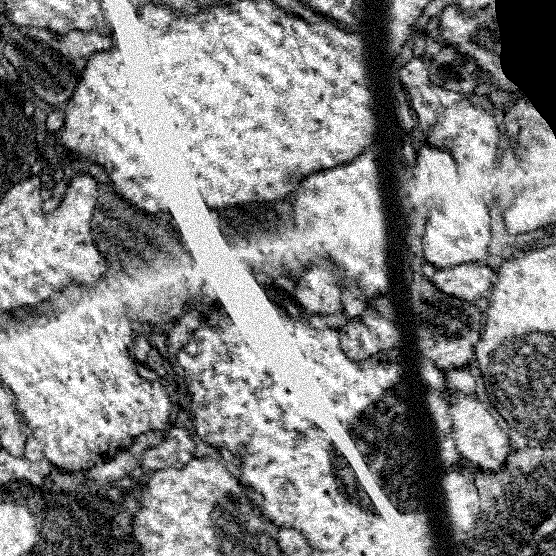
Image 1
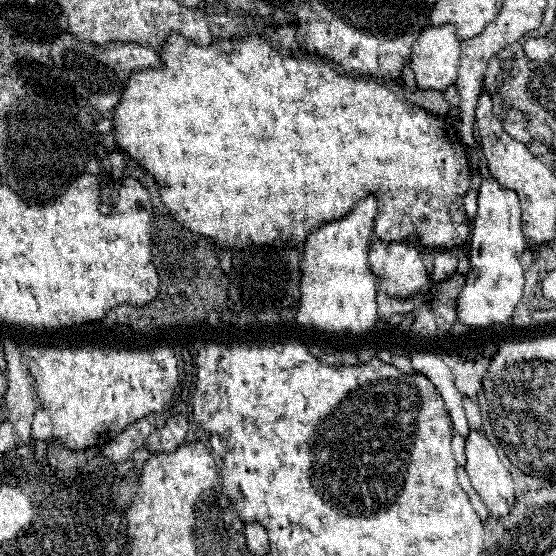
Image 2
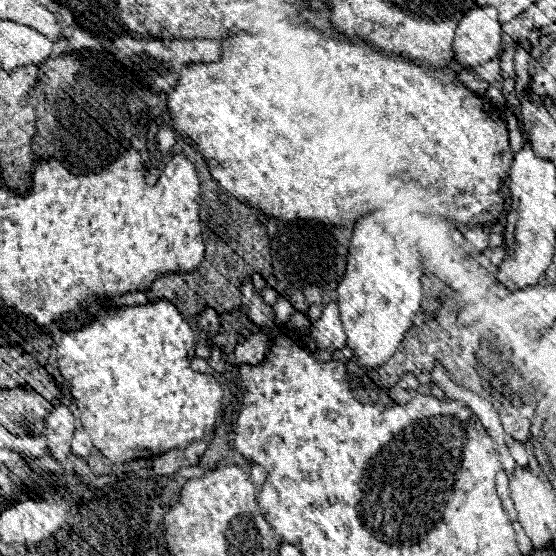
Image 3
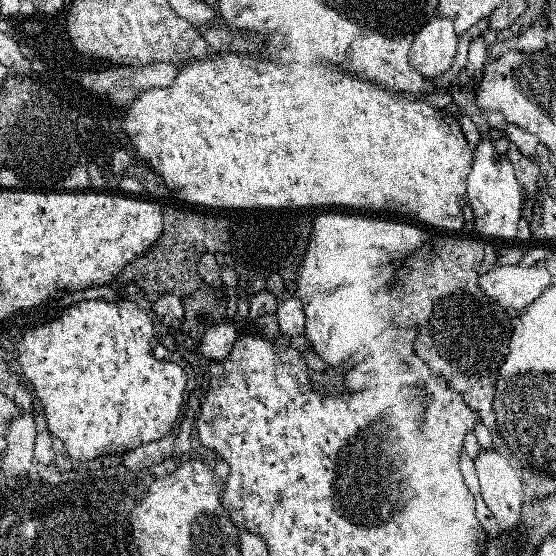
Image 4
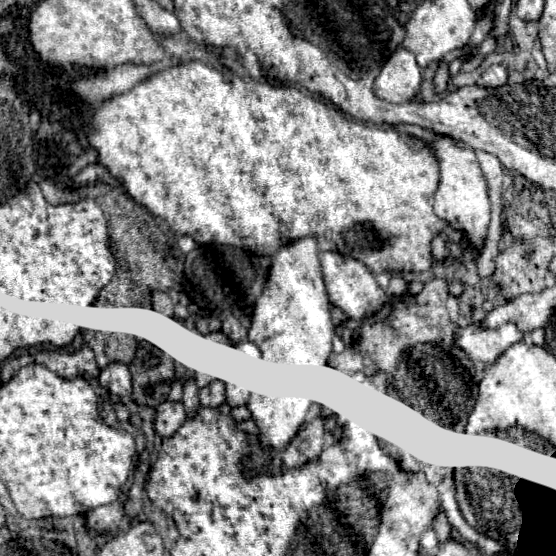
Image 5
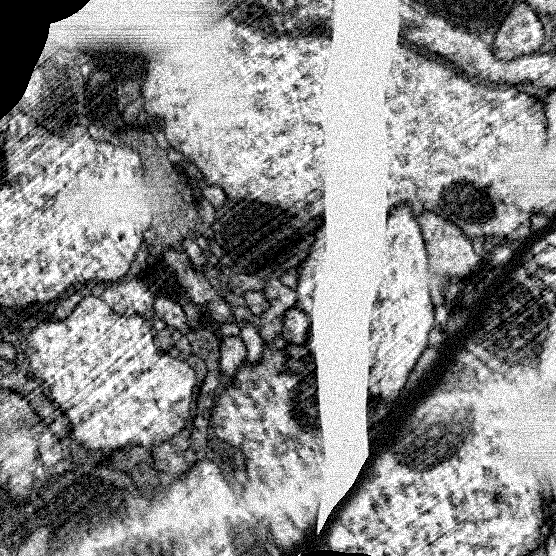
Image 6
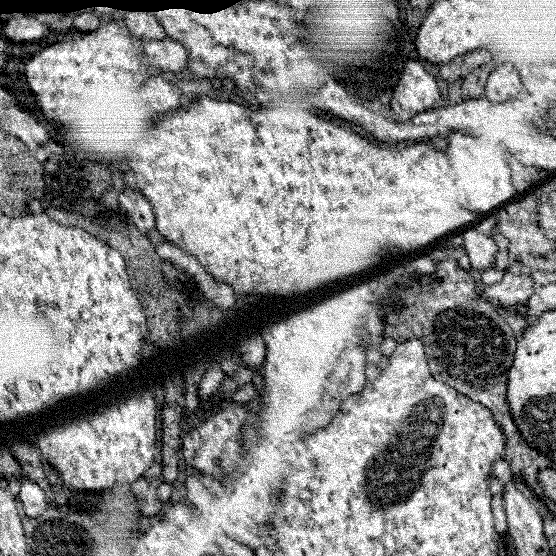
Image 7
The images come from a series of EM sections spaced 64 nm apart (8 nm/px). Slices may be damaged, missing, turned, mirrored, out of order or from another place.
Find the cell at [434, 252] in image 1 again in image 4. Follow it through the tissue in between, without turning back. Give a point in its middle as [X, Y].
[494, 193]

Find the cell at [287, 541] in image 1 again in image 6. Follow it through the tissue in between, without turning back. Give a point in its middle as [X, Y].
[289, 537]

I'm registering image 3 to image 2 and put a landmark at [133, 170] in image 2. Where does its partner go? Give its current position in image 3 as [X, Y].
[181, 151]

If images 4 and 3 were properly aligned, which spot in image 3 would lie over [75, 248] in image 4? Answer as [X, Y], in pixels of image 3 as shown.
[116, 252]

